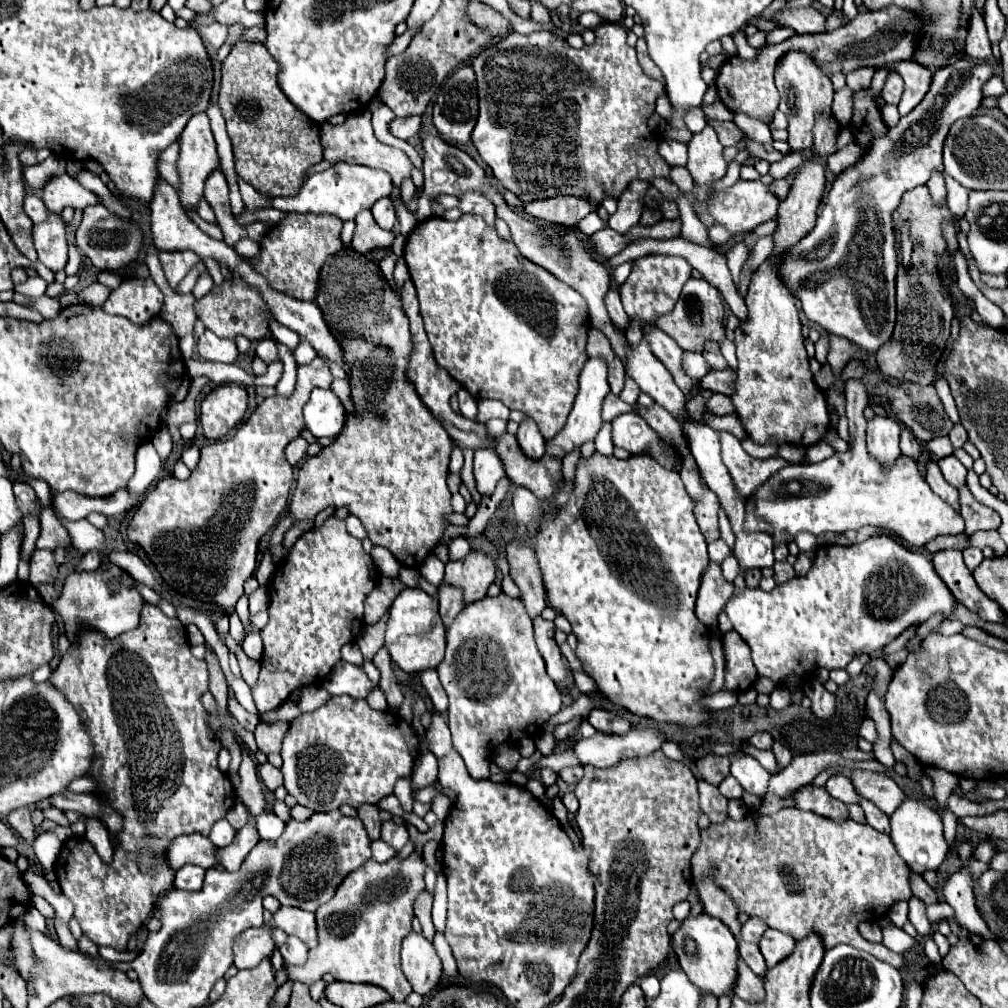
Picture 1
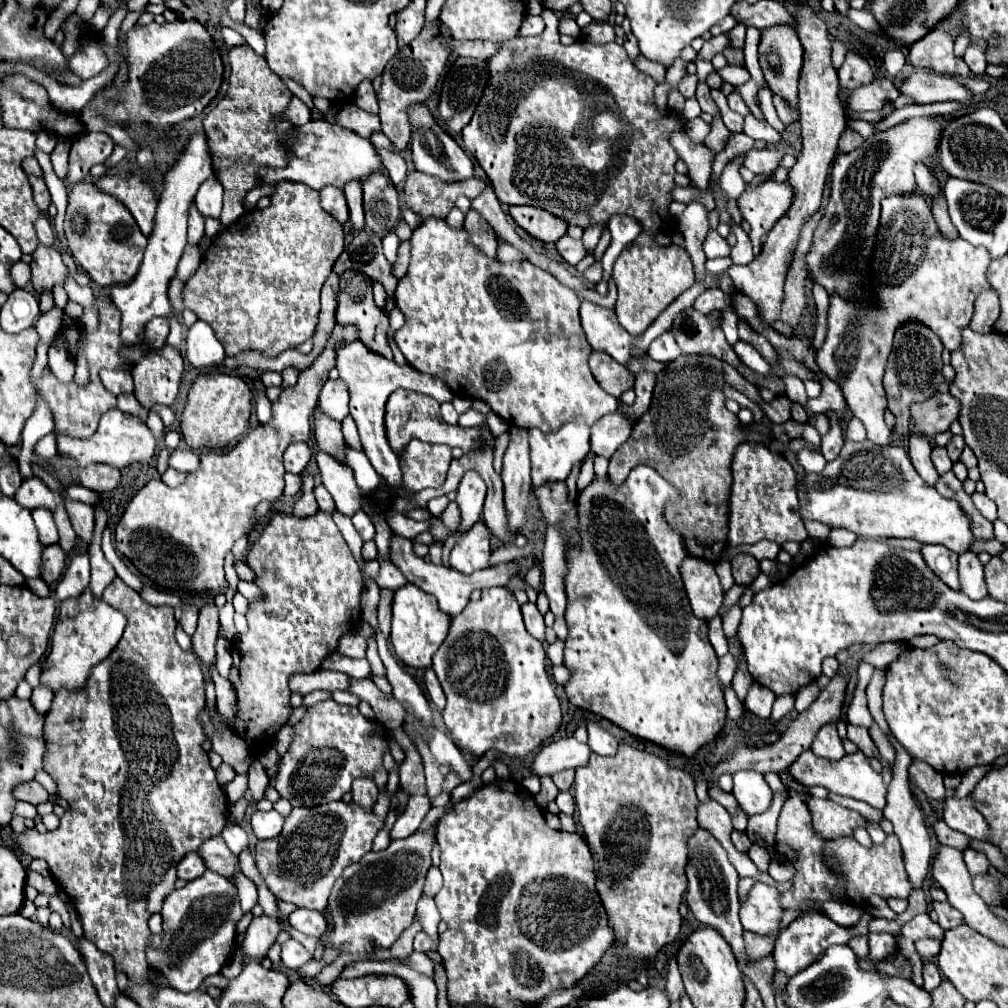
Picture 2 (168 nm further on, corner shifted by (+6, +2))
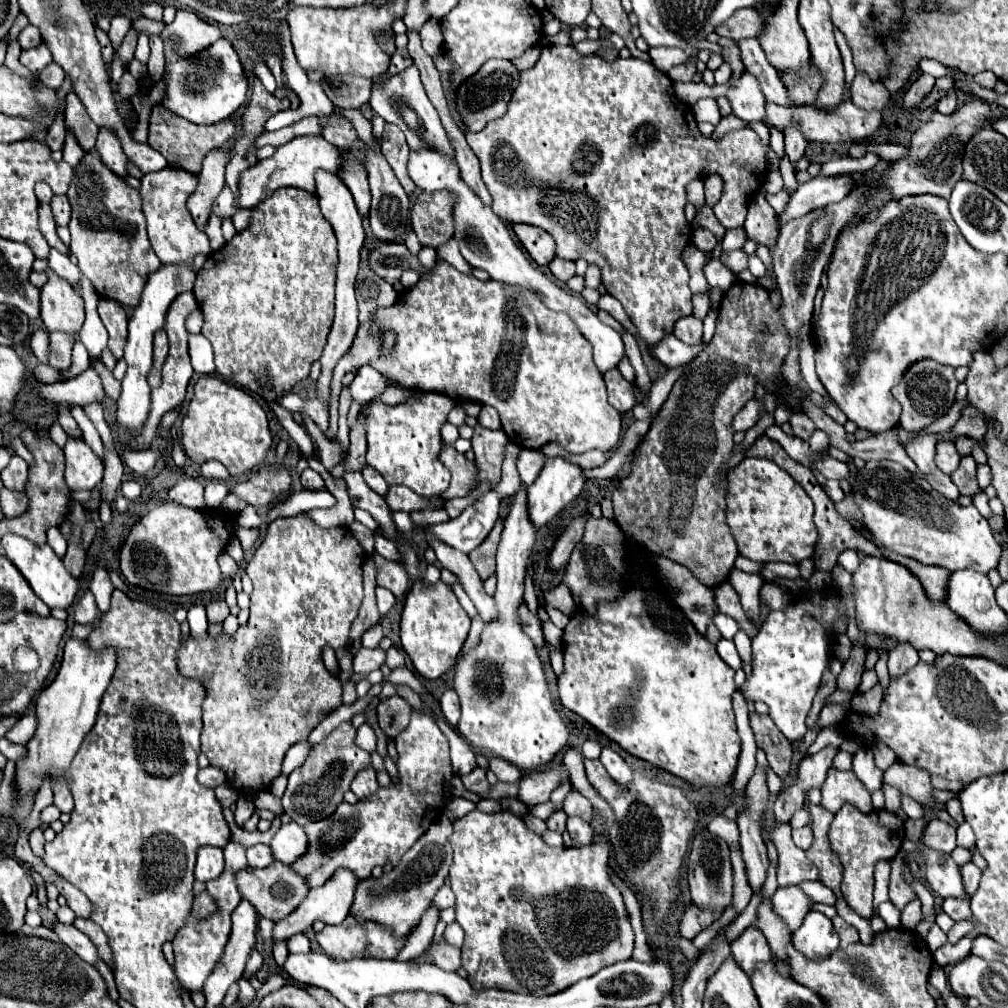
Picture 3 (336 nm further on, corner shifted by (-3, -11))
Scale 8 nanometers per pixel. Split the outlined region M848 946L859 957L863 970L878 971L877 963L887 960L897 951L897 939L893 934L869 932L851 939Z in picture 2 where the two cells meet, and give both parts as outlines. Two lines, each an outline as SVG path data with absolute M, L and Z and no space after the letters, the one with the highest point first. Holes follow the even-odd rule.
M869 932L867 944L869 946L869 957L859 959L863 970L878 971L877 963L887 960L892 956L892 953L897 951L897 939L893 934Z
M859 935L859 937L851 939L851 942L848 942L848 946L852 948L852 951L856 953L859 959L867 959L869 957L867 935Z

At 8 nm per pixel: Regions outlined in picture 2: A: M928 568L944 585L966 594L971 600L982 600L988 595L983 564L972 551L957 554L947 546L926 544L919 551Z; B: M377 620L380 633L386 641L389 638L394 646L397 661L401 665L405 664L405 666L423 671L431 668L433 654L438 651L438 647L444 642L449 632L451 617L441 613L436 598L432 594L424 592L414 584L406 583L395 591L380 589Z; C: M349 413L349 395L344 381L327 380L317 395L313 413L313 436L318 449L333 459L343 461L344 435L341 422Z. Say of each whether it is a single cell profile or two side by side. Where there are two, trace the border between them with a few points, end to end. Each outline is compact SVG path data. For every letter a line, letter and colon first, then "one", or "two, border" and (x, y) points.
A: two, border (959, 555), (957, 571), (961, 591)
B: two, border (394, 591), (390, 607), (389, 638)
C: two, border (315, 412), (328, 417), (340, 422)

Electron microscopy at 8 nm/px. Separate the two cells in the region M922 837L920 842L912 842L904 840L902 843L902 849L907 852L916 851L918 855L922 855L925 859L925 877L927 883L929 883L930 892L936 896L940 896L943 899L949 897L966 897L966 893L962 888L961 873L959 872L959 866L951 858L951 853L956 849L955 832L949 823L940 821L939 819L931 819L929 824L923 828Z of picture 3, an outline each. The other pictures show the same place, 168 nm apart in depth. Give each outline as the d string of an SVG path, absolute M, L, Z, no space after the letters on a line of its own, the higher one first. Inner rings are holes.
M931 819L929 824L923 828L920 842L928 845L931 849L951 854L956 849L955 832L949 823L939 819Z
M904 840L902 849L907 852L916 851L925 859L925 877L929 883L930 892L943 899L949 897L966 897L962 888L959 866L951 858L951 854L931 849L921 842Z

